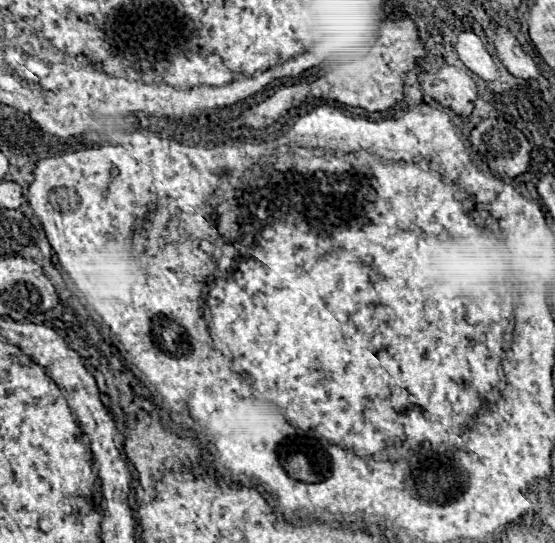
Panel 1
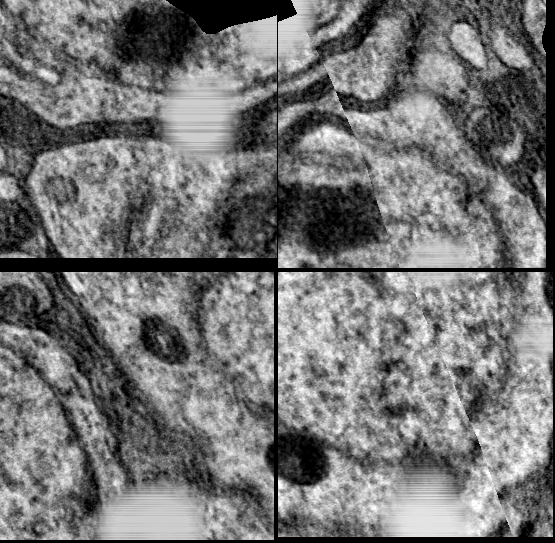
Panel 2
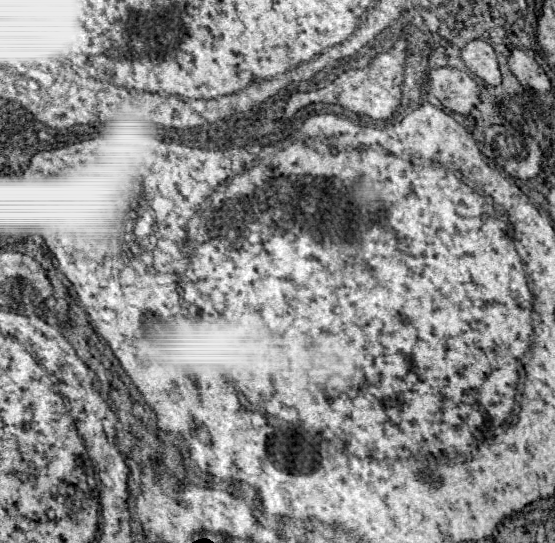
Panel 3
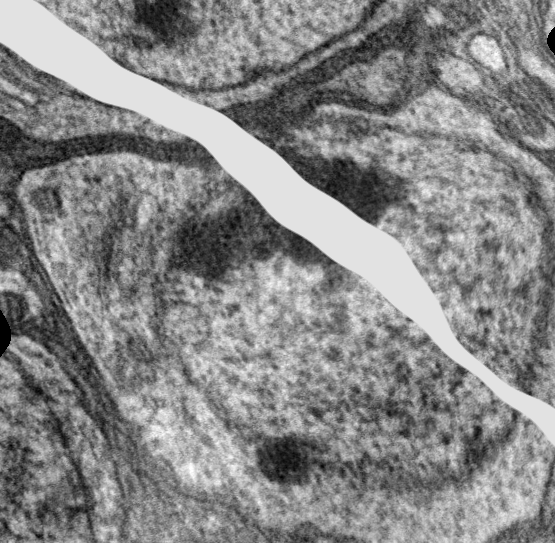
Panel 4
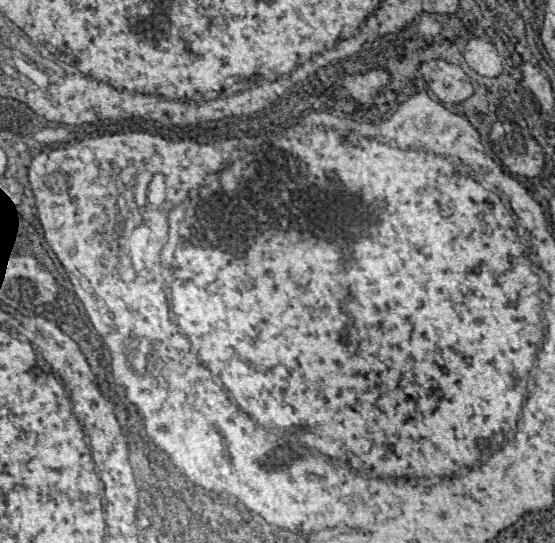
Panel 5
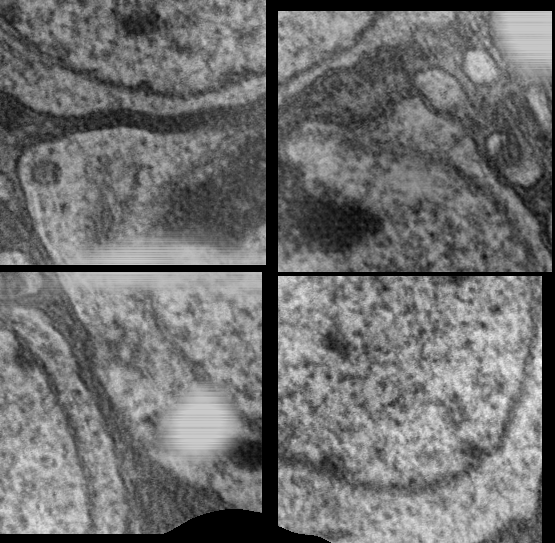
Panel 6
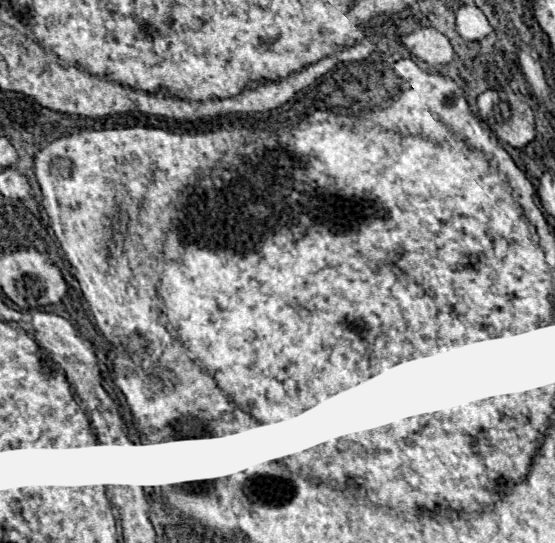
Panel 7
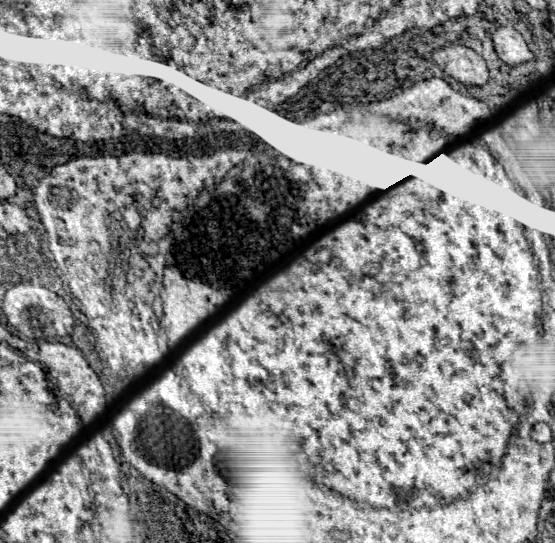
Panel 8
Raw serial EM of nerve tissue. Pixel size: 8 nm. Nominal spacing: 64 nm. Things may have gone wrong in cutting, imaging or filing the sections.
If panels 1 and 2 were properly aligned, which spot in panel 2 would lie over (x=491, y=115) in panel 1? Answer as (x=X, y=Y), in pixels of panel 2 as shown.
(x=484, y=105)

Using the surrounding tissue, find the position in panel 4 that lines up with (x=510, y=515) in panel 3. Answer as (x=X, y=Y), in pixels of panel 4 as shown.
(x=497, y=533)

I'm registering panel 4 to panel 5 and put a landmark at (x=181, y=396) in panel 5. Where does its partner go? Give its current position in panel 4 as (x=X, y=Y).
(x=169, y=413)

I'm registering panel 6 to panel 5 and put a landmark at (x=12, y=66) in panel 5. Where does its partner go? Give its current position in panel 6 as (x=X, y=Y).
(x=0, y=59)

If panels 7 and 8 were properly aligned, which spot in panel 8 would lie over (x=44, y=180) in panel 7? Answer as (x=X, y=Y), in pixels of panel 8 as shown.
(x=43, y=213)

